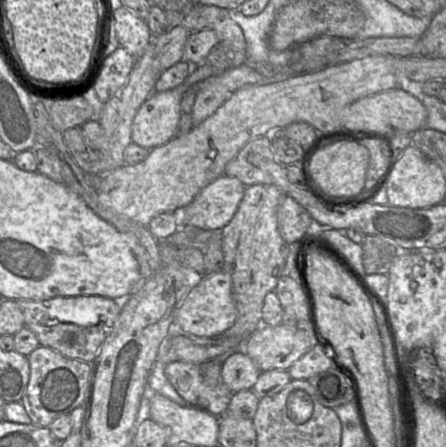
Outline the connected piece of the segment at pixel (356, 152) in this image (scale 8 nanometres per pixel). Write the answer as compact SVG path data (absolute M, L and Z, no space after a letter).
M342 140L316 152L309 163L309 172L316 185L327 195L351 197L365 186L369 150L354 140Z

